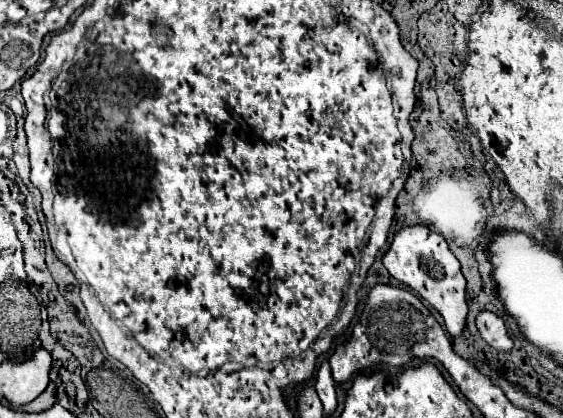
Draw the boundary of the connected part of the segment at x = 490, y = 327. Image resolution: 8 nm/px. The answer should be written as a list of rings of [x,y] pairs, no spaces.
[[[481,311],[475,321],[477,321],[477,329],[479,329],[481,337],[491,347],[495,347],[497,351],[509,351],[513,347],[513,341],[507,335],[507,329],[505,329],[505,323],[501,317],[497,317],[491,311]]]

